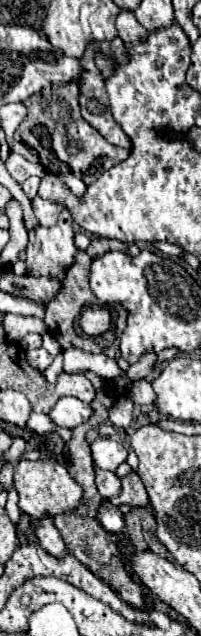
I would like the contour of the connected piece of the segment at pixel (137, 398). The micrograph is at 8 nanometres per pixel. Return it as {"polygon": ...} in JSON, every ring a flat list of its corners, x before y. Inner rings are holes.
{"polygon":[[138,380,132,384,130,398,136,404,154,404,156,402,156,392,148,380]]}

